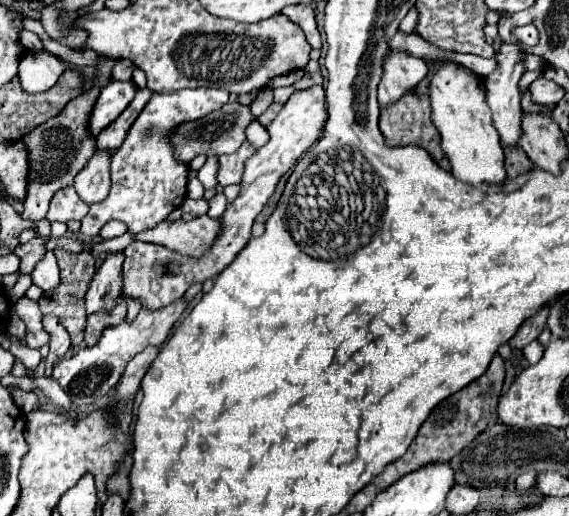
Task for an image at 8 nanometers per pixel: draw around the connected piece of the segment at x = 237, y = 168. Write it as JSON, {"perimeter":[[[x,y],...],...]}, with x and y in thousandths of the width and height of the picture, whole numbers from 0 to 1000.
{"perimeter":[[[429,275],[422,283],[422,291],[415,291],[411,298],[401,302],[387,302],[387,333],[383,333],[383,349],[390,360],[404,360],[404,357],[422,357],[425,337],[429,337],[429,318],[432,310],[450,295],[450,287],[439,275]]]}

